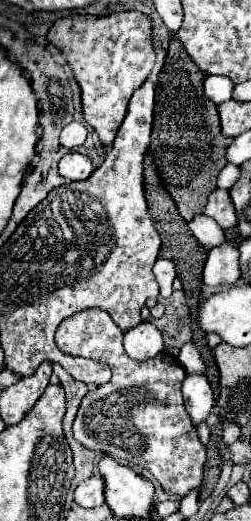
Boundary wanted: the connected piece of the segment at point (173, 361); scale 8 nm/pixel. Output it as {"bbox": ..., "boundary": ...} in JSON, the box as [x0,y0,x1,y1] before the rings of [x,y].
{"bbox":[56,308,206,498],"boundary":[[[88,308],[82,310],[80,314],[74,314],[66,318],[58,330],[56,330],[56,344],[58,348],[68,354],[68,356],[82,356],[90,360],[100,360],[112,370],[112,378],[108,384],[96,388],[94,392],[88,392],[84,396],[84,402],[80,402],[80,410],[76,414],[76,420],[72,424],[74,438],[86,446],[88,450],[94,452],[104,452],[110,454],[118,460],[130,462],[134,466],[146,468],[162,486],[162,490],[170,496],[184,498],[190,490],[198,488],[202,482],[202,470],[206,462],[206,448],[200,444],[196,428],[192,426],[186,410],[184,410],[184,400],[182,400],[182,382],[186,378],[184,368],[180,366],[178,358],[162,352],[152,360],[146,362],[134,362],[126,356],[122,348],[122,332],[114,324],[108,312],[100,308]]]}

